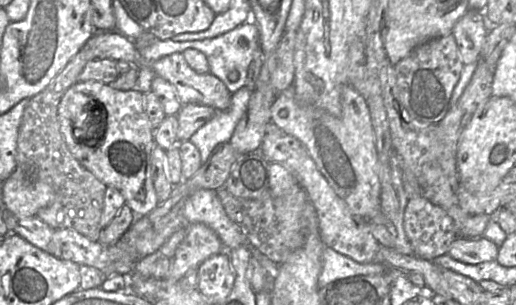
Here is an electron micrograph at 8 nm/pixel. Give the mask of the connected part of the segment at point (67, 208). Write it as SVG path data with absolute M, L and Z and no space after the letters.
M83 46L42 92L29 99L19 126L16 162L17 168L47 181L54 190L52 203L41 208L36 217L53 229L74 229L90 240L98 241L103 229L100 219L107 186L73 157L60 132L58 119L62 96L79 81L85 65L94 59L94 49Z

